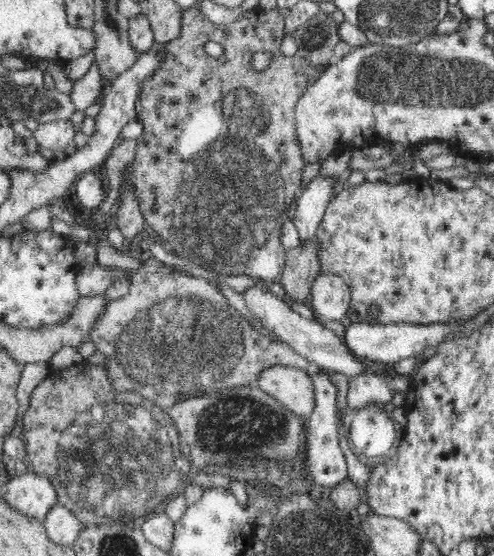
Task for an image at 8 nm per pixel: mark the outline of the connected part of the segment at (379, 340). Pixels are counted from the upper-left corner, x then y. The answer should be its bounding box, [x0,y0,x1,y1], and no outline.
[343,322,465,365]

